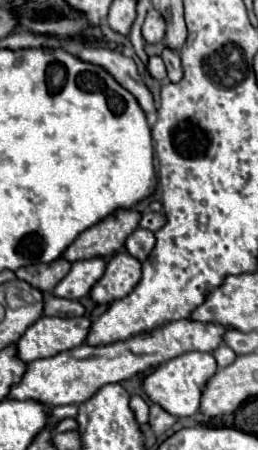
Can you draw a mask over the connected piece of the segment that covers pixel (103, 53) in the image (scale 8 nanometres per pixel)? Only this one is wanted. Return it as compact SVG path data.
M81 47L75 55L77 55L77 59L81 59L85 63L105 67L117 79L117 83L121 87L125 87L139 101L139 105L145 113L155 111L153 95L145 87L139 71L135 67L135 61L131 57L125 57L123 53L117 53L111 49L99 49L99 47Z

